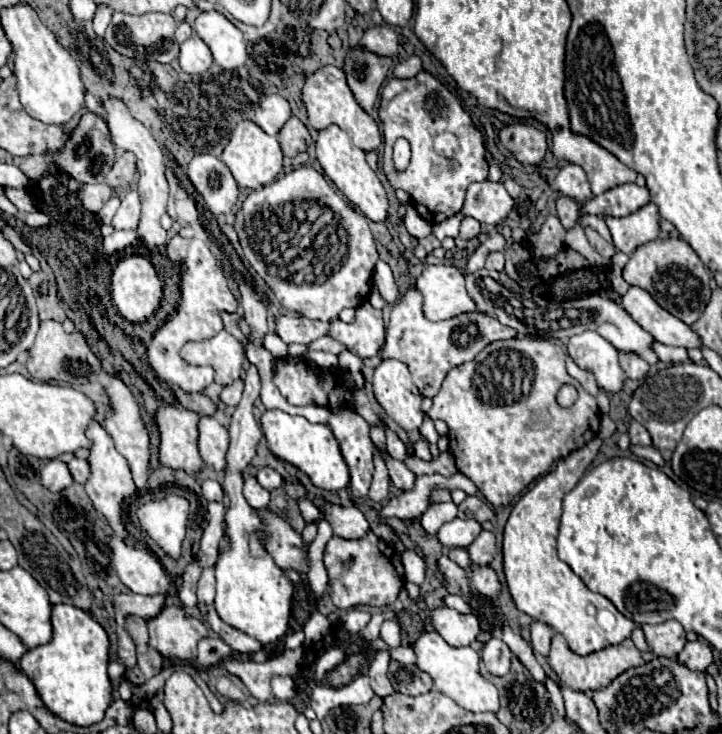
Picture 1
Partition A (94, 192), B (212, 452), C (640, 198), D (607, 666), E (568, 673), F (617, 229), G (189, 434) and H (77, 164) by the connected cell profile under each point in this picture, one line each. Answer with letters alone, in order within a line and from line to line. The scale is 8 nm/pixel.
A
B
C
D E
F
G
H

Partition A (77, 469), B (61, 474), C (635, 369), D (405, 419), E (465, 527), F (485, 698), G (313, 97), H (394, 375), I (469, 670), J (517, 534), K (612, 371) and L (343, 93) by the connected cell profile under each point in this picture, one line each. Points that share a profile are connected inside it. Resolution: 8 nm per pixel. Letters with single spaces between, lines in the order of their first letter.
A
B
C
D H
E
F I
G L
J
K

